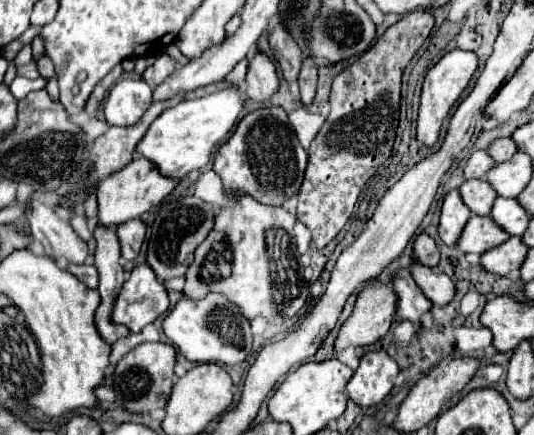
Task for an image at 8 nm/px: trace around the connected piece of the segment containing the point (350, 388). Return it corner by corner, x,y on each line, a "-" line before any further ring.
385,350
365,352
359,368
347,382
347,394
357,406
375,406
391,392
397,374
399,366

